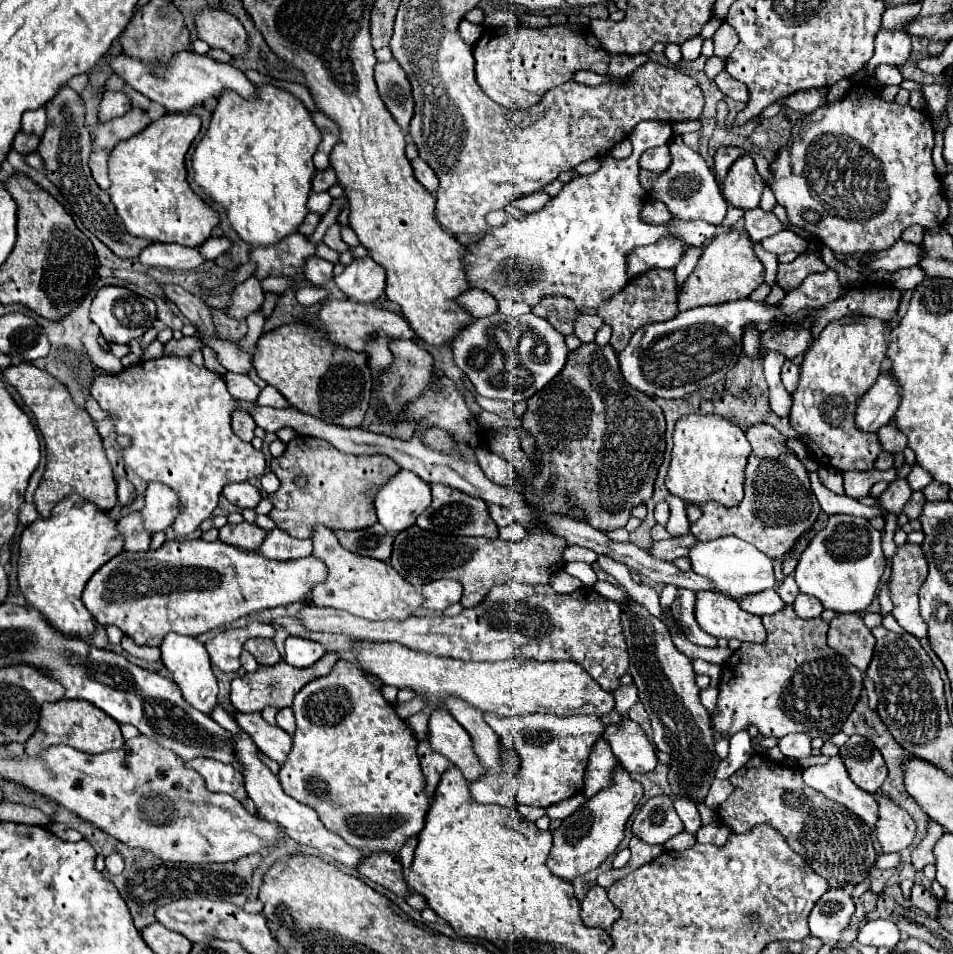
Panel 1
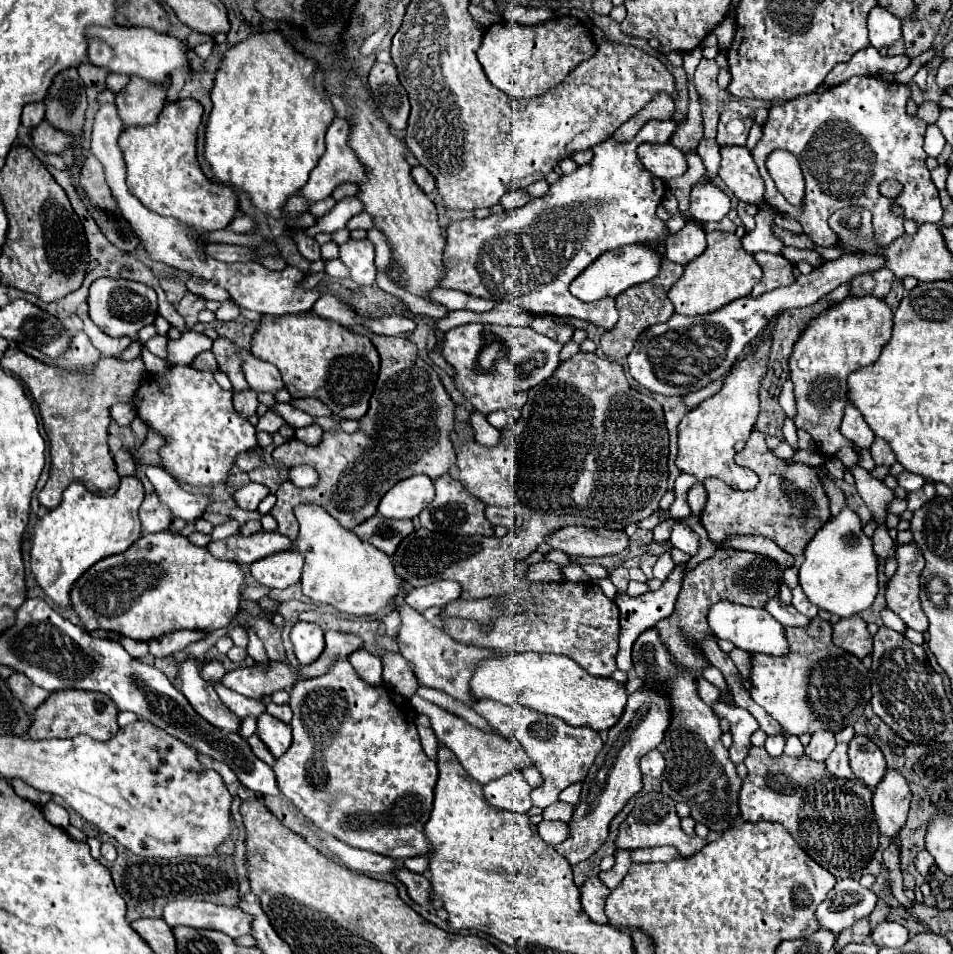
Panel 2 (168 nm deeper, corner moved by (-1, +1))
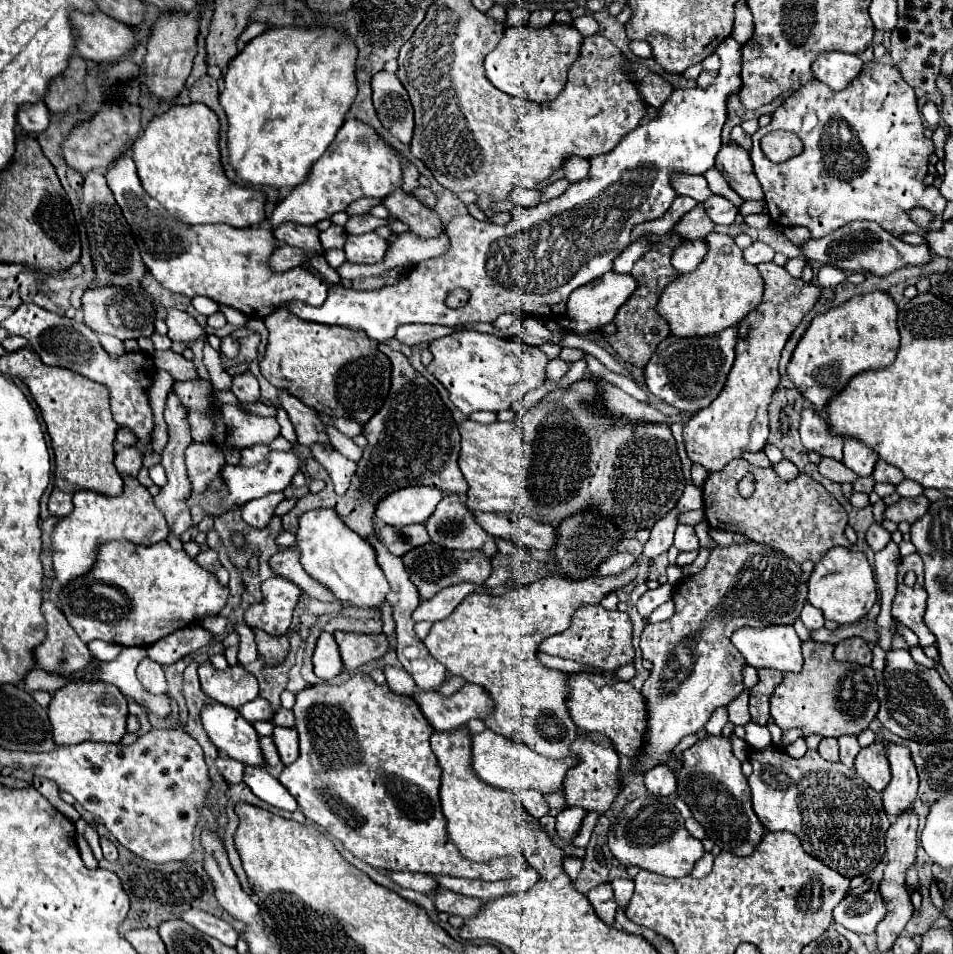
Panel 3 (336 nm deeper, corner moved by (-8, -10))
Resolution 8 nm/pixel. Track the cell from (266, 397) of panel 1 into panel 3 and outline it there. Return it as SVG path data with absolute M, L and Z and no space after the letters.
M333 419L333 421L335 421L335 427L347 437L357 437L363 433L363 425L359 425L353 419Z

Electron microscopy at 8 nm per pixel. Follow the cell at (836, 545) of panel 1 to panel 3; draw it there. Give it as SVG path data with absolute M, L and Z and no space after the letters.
M835 547L815 565L809 579L809 603L821 609L825 619L835 621L839 625L855 623L869 613L875 601L877 601L877 585L865 553Z

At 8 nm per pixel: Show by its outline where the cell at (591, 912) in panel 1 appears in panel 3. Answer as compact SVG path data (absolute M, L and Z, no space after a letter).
M603 883L603 885L597 885L589 891L587 899L591 901L595 913L599 915L599 919L607 925L613 925L615 923L615 911L617 911L617 903L613 899L613 889L609 883Z

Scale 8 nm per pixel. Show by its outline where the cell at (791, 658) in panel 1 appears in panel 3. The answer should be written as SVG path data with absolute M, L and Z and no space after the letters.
M803 643L803 671L785 673L783 683L771 697L771 717L787 731L801 727L805 735L821 733L823 737L859 735L869 727L879 711L877 681L871 667L855 663L839 663L833 657L833 645L829 643Z

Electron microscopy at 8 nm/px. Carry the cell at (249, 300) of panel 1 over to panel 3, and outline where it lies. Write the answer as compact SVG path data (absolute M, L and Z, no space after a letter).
M195 297L195 299L193 299L193 307L195 307L201 315L205 315L205 317L209 317L209 315L213 315L213 313L217 311L217 303L215 303L213 299L209 299L209 297Z

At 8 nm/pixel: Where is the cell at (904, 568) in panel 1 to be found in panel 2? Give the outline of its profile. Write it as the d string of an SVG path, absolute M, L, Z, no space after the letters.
M900 544L896 548L896 560L898 570L886 586L886 604L908 628L924 634L928 620L918 600L918 578L924 568L922 552L914 544Z

